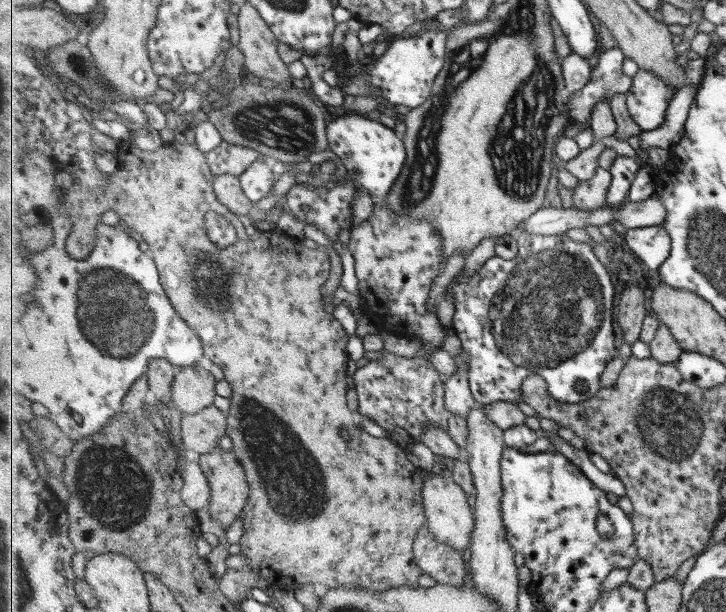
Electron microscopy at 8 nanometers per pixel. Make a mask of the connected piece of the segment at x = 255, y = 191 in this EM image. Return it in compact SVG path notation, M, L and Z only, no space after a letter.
M266 158L257 159L257 162L240 176L245 194L254 203L273 193L277 179L278 176L271 170L271 165L267 164Z

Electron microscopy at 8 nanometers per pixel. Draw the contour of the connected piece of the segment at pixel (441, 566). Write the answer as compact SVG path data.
M427 524L416 537L414 555L420 567L437 583L457 588L463 586L467 578L467 556L457 548L441 543Z

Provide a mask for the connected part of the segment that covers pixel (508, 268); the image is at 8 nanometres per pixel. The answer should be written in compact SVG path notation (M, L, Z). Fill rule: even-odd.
M523 231L516 235L516 240L518 253L515 258L505 260L495 255L483 264L483 268L479 270L475 277L468 278L461 271L447 287L449 291L455 293L455 316L452 326L456 330L457 336L461 337L463 348L469 353L469 386L473 396L478 400L479 405L497 401L521 402L523 401L523 389L521 389L523 382L529 376L539 374L539 376L545 378L545 382L549 386L549 394L555 400L575 404L583 403L593 398L601 390L601 374L605 372L607 364L618 354L615 348L615 332L613 332L613 320L615 319L613 314L616 314L616 307L613 306L613 296L615 296L614 276L603 266L603 262L599 262L599 258L595 256L595 252L589 244L573 241L566 235L547 236ZM579 380L588 384L588 391L577 392L577 388L573 384L577 384Z

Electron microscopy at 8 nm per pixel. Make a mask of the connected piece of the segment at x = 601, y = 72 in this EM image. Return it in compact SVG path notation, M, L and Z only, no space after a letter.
M609 48L599 54L599 60L594 62L594 70L592 78L581 91L571 93L569 95L569 110L572 122L579 122L579 124L589 124L591 122L591 116L593 116L593 110L595 106L601 102L601 100L611 100L615 94L629 94L629 91L633 88L634 78L627 76L623 72L623 67L627 63L625 53L619 48Z

